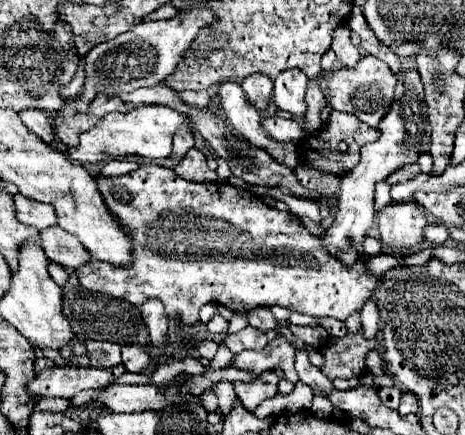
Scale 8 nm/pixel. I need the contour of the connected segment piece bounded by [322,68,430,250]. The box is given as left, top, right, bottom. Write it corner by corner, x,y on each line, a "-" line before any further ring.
406,68
398,76
398,88
396,88
396,94
394,94
394,102
390,104
390,110
380,120
376,130
380,132
378,140
374,140
372,144
366,144
360,150
358,166
352,168
342,178
340,198
338,198
338,212
336,212
332,228
328,228
324,238
322,238
324,244
330,250
344,248
344,246
350,244
350,240
362,242
362,238
366,236
366,232
374,224
374,214
376,212
374,212
372,196
374,196
376,182
386,180
388,174
394,172
396,168
402,168
402,166
412,164
412,162
418,162
420,152
428,152
430,150
428,112
426,112
426,104
424,104
422,82
420,82
420,76
418,76
416,68

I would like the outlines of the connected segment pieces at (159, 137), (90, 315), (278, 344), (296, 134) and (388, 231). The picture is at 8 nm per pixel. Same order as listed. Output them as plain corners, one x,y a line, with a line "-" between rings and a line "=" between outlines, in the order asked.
138,106
126,114
112,112
106,114
98,122
98,126
88,132
82,132
80,144
68,146
66,152
72,160
80,164
100,164
118,156
142,156
148,160
168,158
172,152
172,136
178,128
182,128
182,124
188,124
192,128
184,114
166,106
=
74,270
68,272
68,282
62,286
62,306
64,316
72,326
72,332
90,340
104,340
104,342
116,342
116,344
150,344
148,330
142,320
142,312
138,306
130,306
126,300
102,296
98,292
86,292
78,278
74,276
=
276,336
272,342
268,342
268,346
264,350
244,350
240,354
236,354
234,364
236,368
246,368
252,372
266,372
266,370
278,370
284,372
286,378
296,384
298,382
298,374
294,370
294,344
290,344
284,336
=
266,116
262,119
264,128
270,132
270,136
274,140
280,140
280,142
298,142
304,134
302,126
297,125
297,122
293,119
283,119
278,116
=
390,204
377,215
378,228
384,246
418,246
426,222
424,210
418,204

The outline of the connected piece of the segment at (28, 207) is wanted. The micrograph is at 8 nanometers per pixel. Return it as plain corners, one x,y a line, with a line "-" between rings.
22,194
14,196
14,206
16,206
16,218
22,224
34,226
36,230
44,230
50,226
58,224
56,212
52,208
52,204
44,204
44,202
36,202
36,200
28,200

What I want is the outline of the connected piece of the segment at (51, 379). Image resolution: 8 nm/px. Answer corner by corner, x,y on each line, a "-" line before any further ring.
122,364
112,368
82,368
82,366
64,366
64,368
46,368
42,370
32,384
26,389
29,392
38,392
40,396
60,396
60,398
72,398
82,390
96,390
104,388
116,378
120,378
126,372

